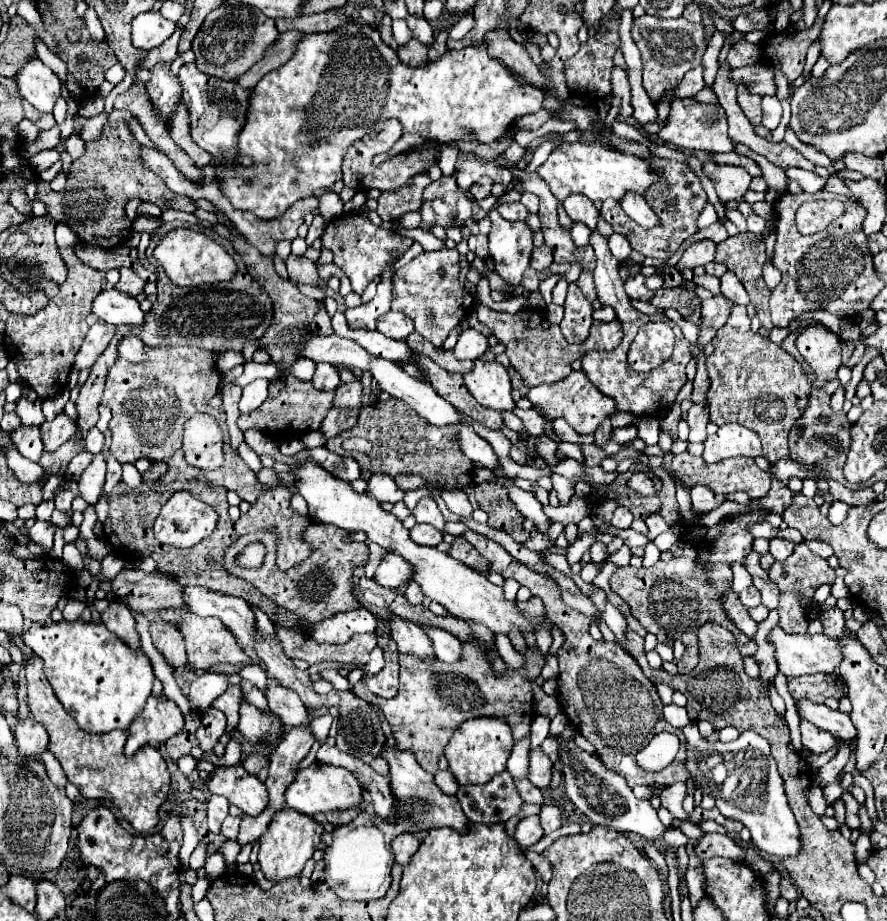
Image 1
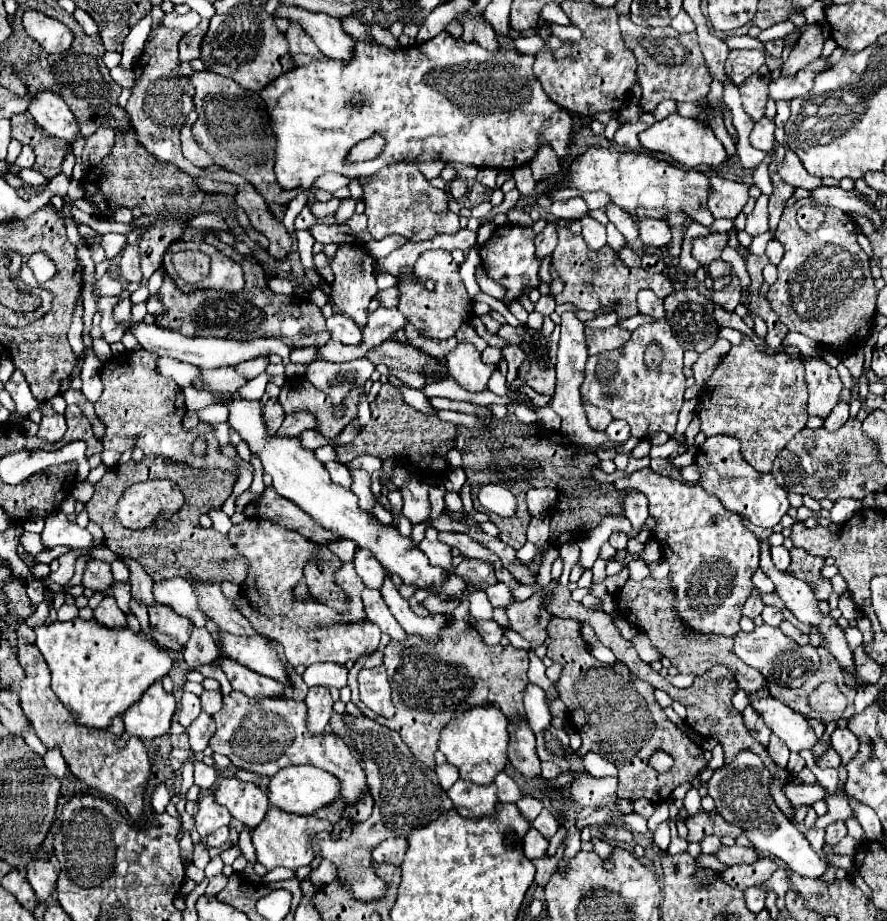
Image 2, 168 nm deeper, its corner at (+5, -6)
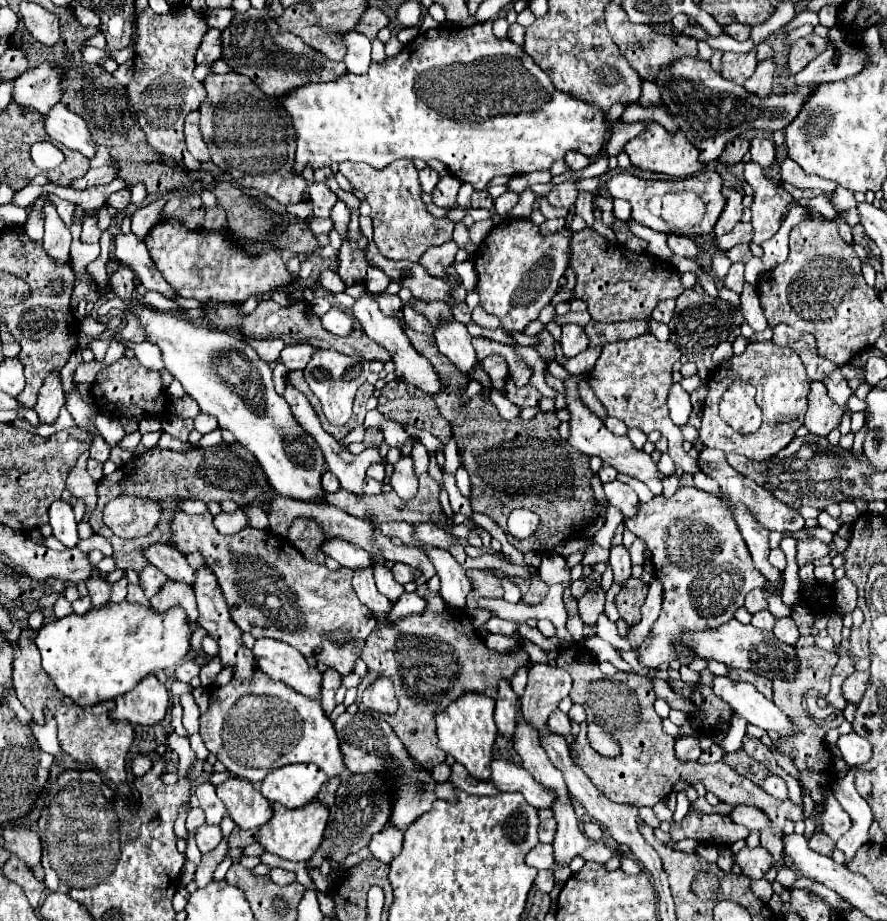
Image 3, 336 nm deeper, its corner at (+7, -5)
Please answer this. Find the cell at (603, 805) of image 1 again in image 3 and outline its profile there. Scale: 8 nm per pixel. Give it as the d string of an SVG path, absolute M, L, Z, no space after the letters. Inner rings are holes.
M533 664L529 670L529 680L525 694L521 698L521 710L527 722L537 730L547 730L547 716L557 708L557 704L569 696L571 676L551 664Z

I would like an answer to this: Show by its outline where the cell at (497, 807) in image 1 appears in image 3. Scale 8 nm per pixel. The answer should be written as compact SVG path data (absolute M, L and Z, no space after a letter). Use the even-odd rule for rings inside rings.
M451 782L437 784L437 786L435 786L435 794L437 794L437 798L441 798L441 800L455 800L455 788L453 788Z

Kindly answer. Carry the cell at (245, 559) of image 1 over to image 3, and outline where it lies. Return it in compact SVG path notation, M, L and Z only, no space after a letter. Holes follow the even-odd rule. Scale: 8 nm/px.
M173 512L169 546L181 554L201 550L207 566L221 582L233 622L243 632L291 644L305 658L315 656L317 662L335 668L343 676L353 672L353 664L361 658L365 640L375 630L377 620L353 590L352 569L332 571L323 564L309 562L271 532L251 526L241 534L223 536L213 530L209 512L199 516Z

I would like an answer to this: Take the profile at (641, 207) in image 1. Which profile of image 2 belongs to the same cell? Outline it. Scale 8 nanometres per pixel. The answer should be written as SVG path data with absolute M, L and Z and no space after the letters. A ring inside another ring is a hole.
M639 219L639 237L649 247L663 247L671 241L671 231L661 219Z

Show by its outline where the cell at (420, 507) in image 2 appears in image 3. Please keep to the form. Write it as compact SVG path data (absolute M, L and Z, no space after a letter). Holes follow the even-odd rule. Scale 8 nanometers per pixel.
M401 454L399 462L393 466L389 484L403 500L411 500L417 494L417 476L413 472L413 460L409 454Z

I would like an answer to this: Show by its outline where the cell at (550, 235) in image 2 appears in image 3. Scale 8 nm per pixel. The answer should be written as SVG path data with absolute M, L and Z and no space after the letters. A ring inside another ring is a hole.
M555 218L555 220L545 220L539 228L541 228L541 234L553 234L557 230L561 230L565 226L565 218Z

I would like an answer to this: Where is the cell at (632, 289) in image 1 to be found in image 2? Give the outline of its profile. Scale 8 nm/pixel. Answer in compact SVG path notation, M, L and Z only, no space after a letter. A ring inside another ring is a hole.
M641 289L637 295L637 305L639 305L639 313L649 315L653 319L661 319L665 317L665 309L663 309L663 301L651 291L651 289Z

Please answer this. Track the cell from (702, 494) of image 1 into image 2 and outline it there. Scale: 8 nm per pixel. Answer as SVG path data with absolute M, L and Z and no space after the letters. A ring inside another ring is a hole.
M731 435L707 437L707 441L697 449L695 463L701 471L701 479L695 485L703 487L711 495L717 495L729 511L747 515L759 527L775 527L791 507L787 491L779 487L775 475L753 469L741 455L741 441Z

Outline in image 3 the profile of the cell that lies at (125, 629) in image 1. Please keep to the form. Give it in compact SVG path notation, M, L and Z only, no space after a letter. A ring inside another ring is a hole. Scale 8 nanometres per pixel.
M93 566L93 574L87 578L87 590L89 590L89 598L93 602L93 606L105 606L109 602L111 596L111 586L101 578L99 570Z

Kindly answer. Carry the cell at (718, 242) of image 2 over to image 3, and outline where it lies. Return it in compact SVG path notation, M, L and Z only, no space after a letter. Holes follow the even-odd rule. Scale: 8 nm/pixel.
M739 222L729 234L725 234L725 236L721 236L721 238L715 238L715 242L705 242L703 244L703 248L707 250L707 248L723 248L723 250L729 250L729 248L733 248L733 246L737 246L737 244L749 244L751 242L751 238L753 238L753 226L749 224L749 222Z

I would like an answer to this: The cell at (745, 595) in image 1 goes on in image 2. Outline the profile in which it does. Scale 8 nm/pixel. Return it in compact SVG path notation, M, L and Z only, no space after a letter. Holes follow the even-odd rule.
M749 597L743 605L743 615L749 617L749 619L761 615L761 611L763 611L763 601L759 597Z

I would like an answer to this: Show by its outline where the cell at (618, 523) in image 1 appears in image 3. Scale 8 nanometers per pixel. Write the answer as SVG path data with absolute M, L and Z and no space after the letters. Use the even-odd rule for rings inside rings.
M623 544L611 548L609 564L613 568L615 582L621 584L621 586L625 586L625 582L631 578L631 560L629 560L629 552L627 552L627 548Z

